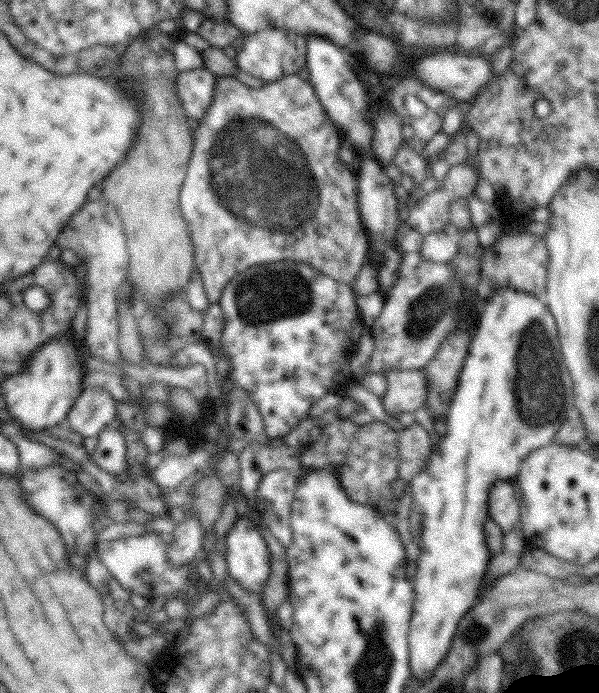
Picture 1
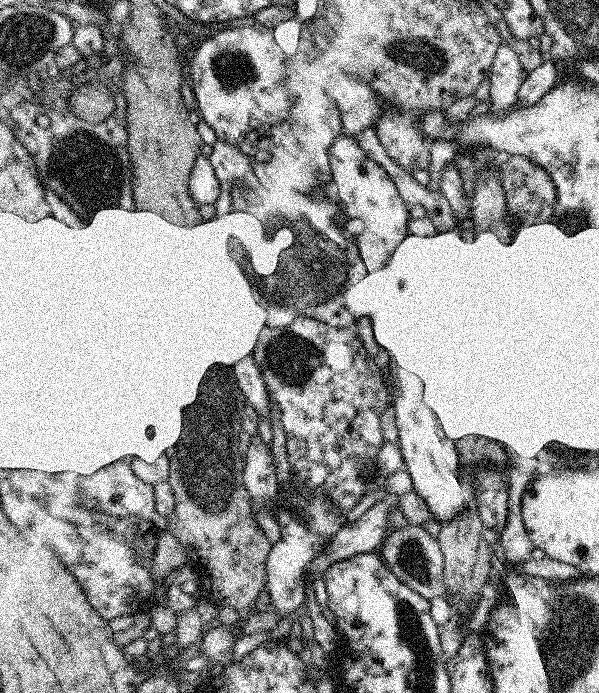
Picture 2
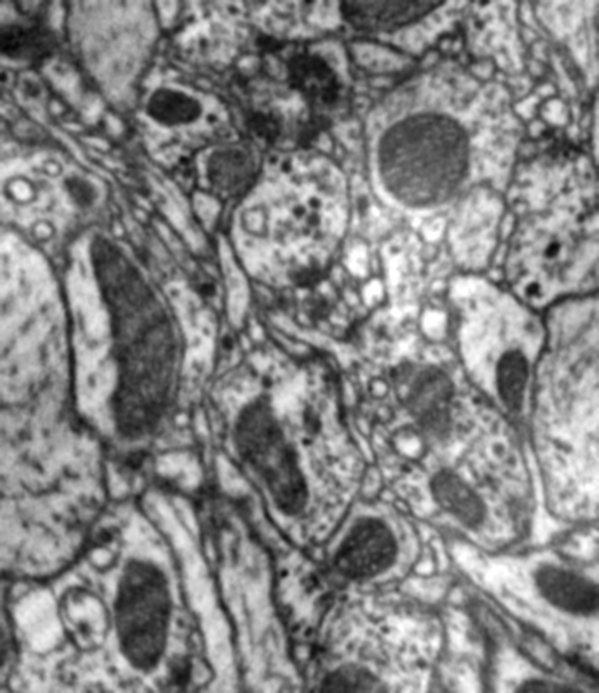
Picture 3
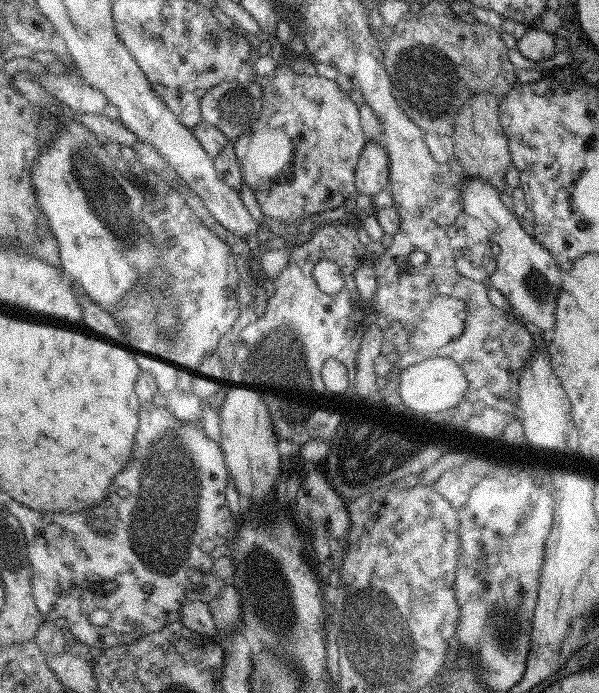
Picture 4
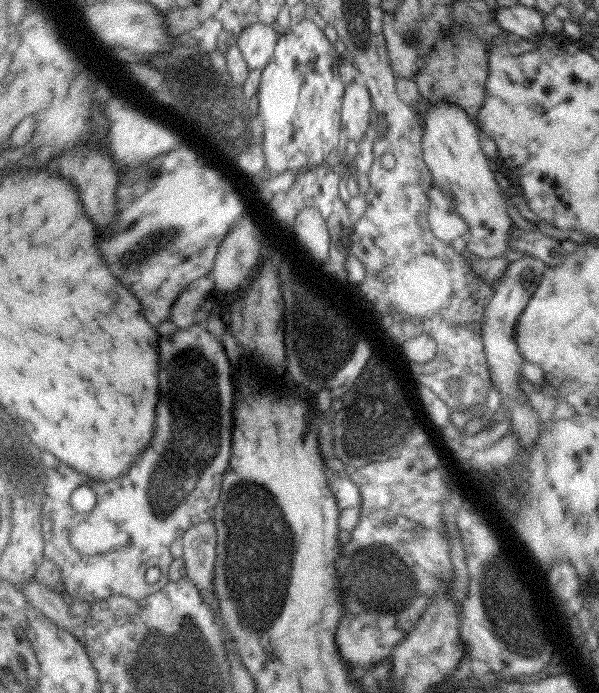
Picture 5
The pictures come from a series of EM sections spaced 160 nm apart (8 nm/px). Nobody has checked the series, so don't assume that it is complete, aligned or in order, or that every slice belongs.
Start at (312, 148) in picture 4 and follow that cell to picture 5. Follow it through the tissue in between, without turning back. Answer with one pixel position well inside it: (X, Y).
(303, 90)

